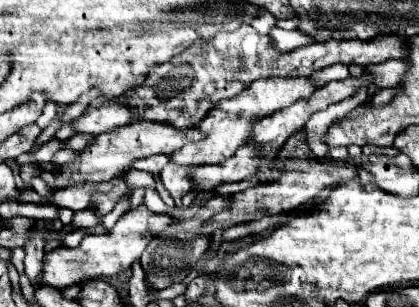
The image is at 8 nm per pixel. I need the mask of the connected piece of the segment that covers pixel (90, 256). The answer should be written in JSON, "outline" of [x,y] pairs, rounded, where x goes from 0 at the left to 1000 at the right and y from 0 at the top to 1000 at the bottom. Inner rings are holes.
{"outline":[[[332,668],[327,681],[303,687],[270,739],[265,759],[246,759],[246,765],[203,765],[198,785],[184,805],[136,805],[126,818],[117,818],[107,831],[103,850],[103,883],[93,902],[93,928],[117,928],[131,941],[150,941],[179,922],[198,922],[198,915],[217,915],[217,909],[241,909],[241,902],[265,902],[279,889],[294,889],[313,870],[317,850],[327,850],[337,837],[337,824],[346,818],[351,792],[365,779],[365,765],[384,746],[394,746],[403,733],[403,720],[384,720],[379,713],[360,713],[356,707],[356,681],[346,668]]]}

